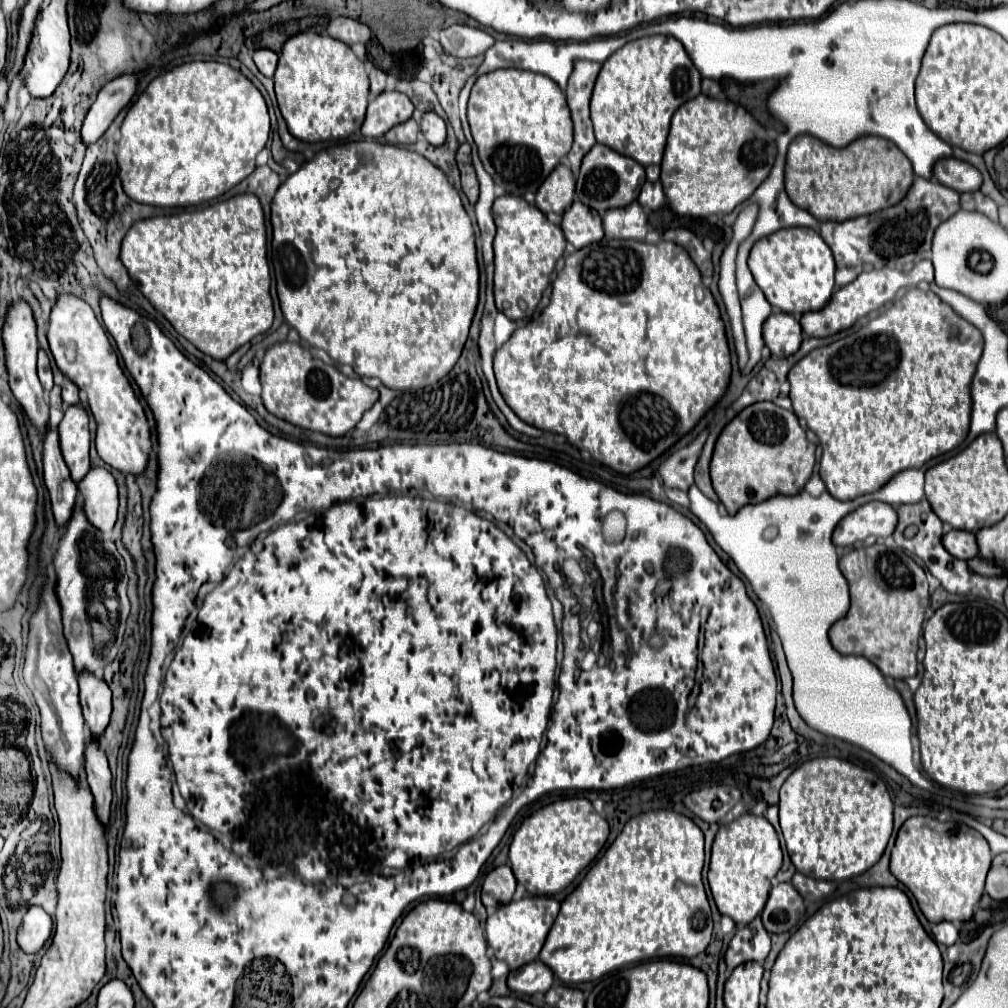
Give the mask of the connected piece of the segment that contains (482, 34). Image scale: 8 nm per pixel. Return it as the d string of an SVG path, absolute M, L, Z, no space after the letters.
M450 25L448 29L440 31L438 39L446 53L460 59L482 55L488 47L494 45L494 39L486 31L468 25Z

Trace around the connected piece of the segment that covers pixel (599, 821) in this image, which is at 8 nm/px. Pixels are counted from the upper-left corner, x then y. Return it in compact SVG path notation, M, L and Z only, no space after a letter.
M582 797L556 801L532 813L510 843L510 867L530 895L554 895L566 889L602 851L610 827Z

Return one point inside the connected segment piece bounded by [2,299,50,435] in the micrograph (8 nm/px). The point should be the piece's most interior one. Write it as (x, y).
(19, 334)

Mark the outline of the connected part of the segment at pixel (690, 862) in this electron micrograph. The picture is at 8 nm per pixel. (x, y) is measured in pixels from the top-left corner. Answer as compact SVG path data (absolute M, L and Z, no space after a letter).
M674 811L632 817L580 885L562 901L540 961L552 967L566 985L578 985L634 963L700 955L712 935L702 867L704 835L692 819Z

